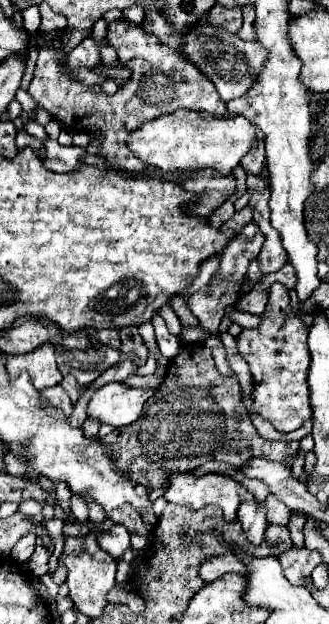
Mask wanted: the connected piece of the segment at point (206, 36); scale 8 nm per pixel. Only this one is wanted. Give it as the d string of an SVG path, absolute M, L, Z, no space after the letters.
M199 21L187 29L177 31L177 35L181 39L179 53L183 55L183 59L193 63L215 85L219 97L225 103L249 91L255 79L259 79L263 63L267 63L267 51L263 51L263 47L259 47L257 41L243 41L237 33L223 31L223 27L215 27L209 21Z

